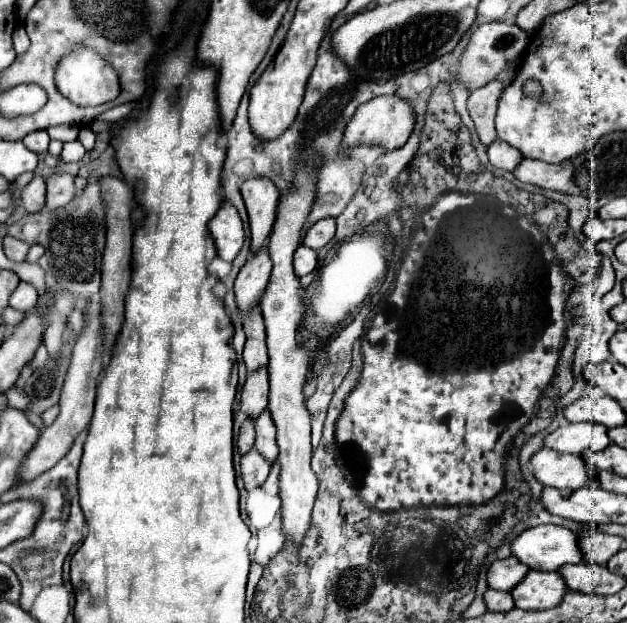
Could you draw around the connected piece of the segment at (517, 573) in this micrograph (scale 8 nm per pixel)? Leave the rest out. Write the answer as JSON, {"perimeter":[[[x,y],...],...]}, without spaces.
{"perimeter":[[[515,557],[497,559],[487,569],[487,583],[491,589],[497,591],[511,591],[527,575],[527,571],[529,569],[521,565],[521,561],[517,561]]]}

